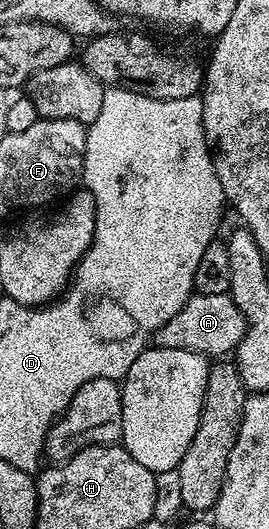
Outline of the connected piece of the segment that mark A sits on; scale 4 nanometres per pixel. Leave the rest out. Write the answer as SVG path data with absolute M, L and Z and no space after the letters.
M225 293L223 295L201 295L193 294L182 305L182 309L178 309L178 313L174 317L170 317L170 321L166 321L166 325L162 325L159 331L155 332L154 343L158 347L177 347L178 349L186 349L187 351L198 351L205 356L220 355L216 357L224 357L227 353L235 352L236 346L242 341L244 336L244 318L234 305L231 295Z

